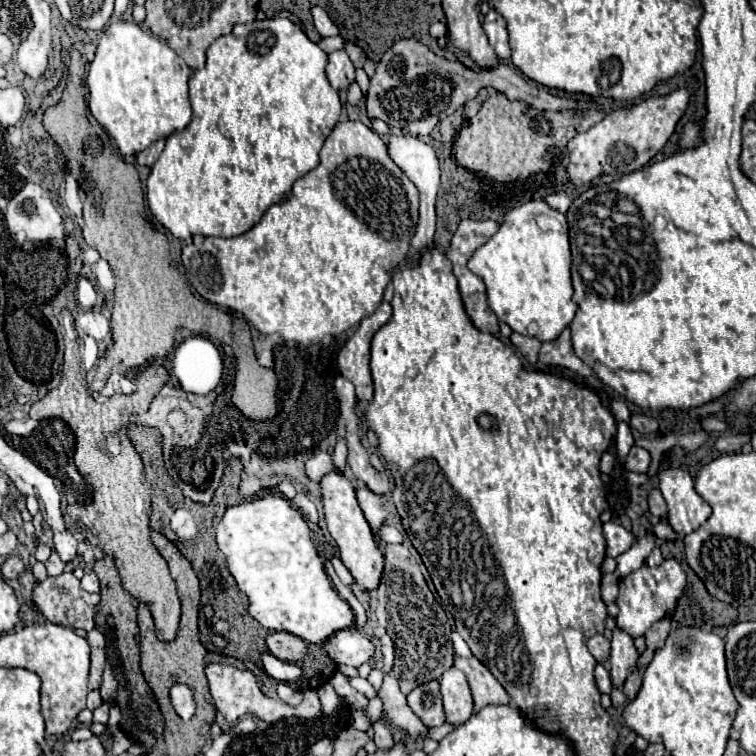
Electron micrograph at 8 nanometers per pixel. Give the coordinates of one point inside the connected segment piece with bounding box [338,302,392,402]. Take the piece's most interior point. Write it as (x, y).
(353, 360)

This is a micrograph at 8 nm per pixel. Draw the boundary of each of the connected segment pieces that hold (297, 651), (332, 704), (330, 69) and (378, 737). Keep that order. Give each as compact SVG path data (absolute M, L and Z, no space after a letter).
M270 632L266 638L266 646L272 656L286 662L300 662L306 656L308 648L308 644L302 638L288 632Z
M329 682L320 686L317 689L317 694L322 704L322 718L324 718L323 716L330 716L340 704L340 697Z
M336 50L328 54L326 76L334 90L346 90L354 82L354 66L344 50Z
M376 722L372 728L374 728L374 742L376 742L376 746L378 748L392 748L394 740L392 740L390 728L384 722Z

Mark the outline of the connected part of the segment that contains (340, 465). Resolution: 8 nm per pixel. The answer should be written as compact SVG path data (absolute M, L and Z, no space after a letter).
M338 437L334 453L332 454L332 460L334 462L334 466L341 472L345 471L346 467L346 459L347 459L347 445L346 440L344 438Z

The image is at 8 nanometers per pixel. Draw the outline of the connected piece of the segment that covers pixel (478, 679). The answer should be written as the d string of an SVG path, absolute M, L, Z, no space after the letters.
M454 656L454 666L468 678L474 696L474 710L480 710L484 704L510 704L508 692L476 656Z

